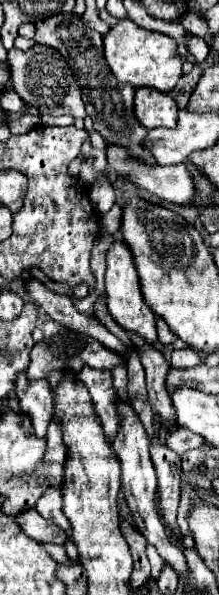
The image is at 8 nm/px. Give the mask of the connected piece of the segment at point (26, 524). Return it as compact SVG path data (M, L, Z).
M27 509L25 513L21 513L17 517L17 523L29 537L33 537L37 541L53 543L59 547L65 547L69 541L69 535L61 527L53 527L53 523L49 523L41 515L37 515L35 509Z

